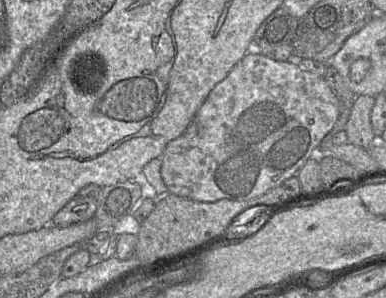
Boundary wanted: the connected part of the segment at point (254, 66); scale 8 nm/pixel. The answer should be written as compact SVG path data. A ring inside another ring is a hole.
M247 52L233 66L226 78L214 86L184 133L166 145L161 157L161 177L168 189L168 193L199 202L216 202L221 199L249 200L257 198L271 189L282 185L285 180L296 176L307 160L318 156L323 138L333 128L338 117L339 102L323 77L303 70L296 63L274 60L272 55Z

